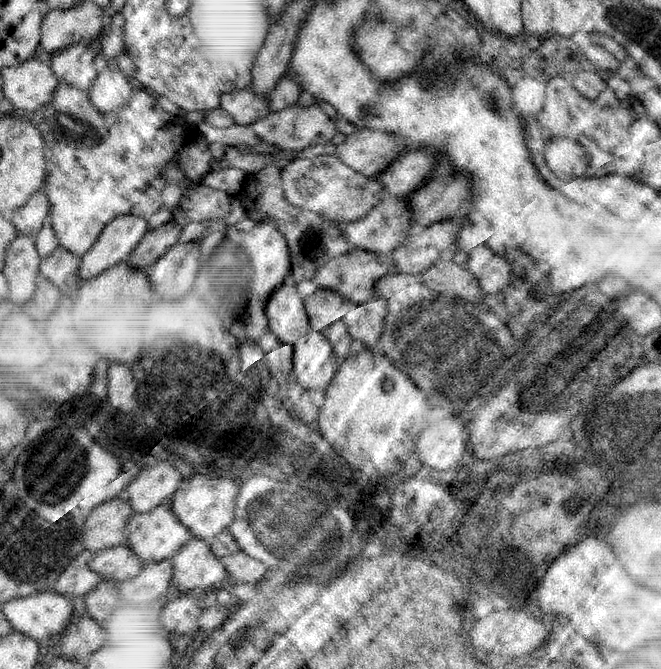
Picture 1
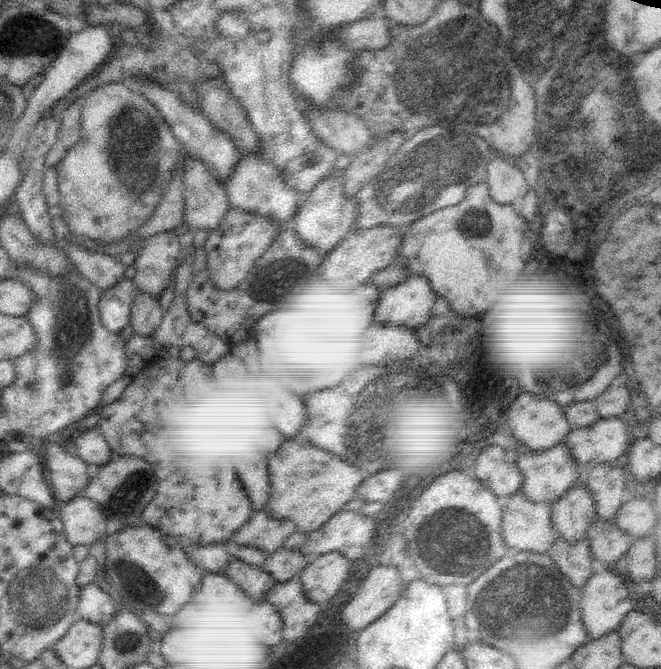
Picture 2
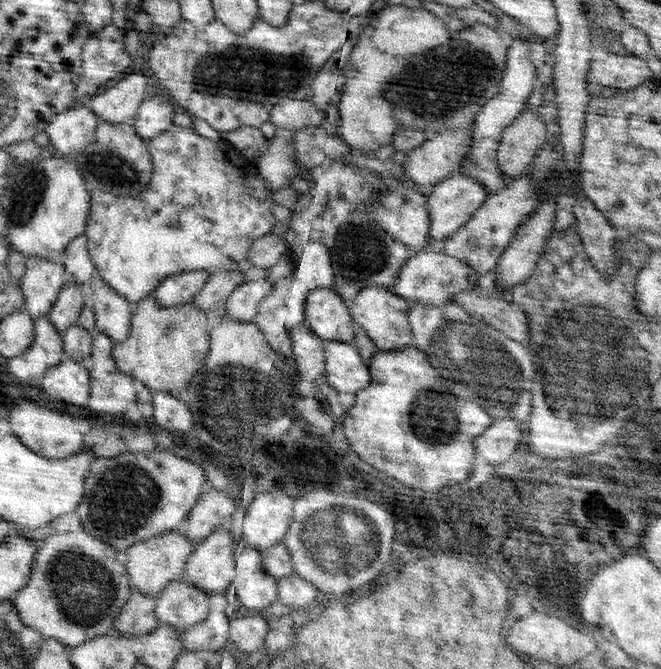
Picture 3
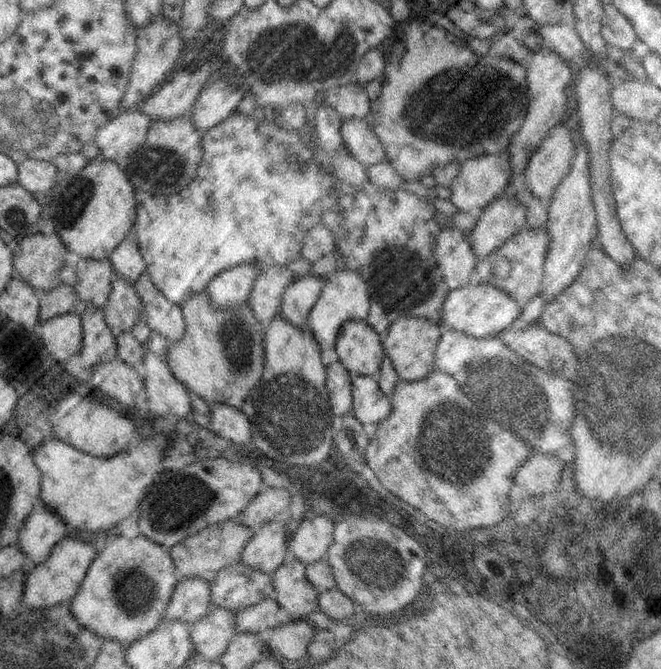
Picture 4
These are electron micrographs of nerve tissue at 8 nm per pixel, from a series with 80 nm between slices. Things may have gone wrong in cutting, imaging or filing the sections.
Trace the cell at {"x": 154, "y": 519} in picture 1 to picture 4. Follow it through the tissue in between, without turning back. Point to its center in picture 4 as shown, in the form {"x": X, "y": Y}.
{"x": 266, "y": 551}

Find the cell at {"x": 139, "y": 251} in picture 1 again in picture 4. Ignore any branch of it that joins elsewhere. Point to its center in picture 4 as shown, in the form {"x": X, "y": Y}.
{"x": 266, "y": 300}

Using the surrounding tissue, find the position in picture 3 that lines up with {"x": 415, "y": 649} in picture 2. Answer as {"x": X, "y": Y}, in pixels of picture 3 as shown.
{"x": 1, "y": 496}

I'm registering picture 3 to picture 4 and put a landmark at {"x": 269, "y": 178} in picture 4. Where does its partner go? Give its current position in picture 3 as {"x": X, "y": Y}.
{"x": 228, "y": 186}

